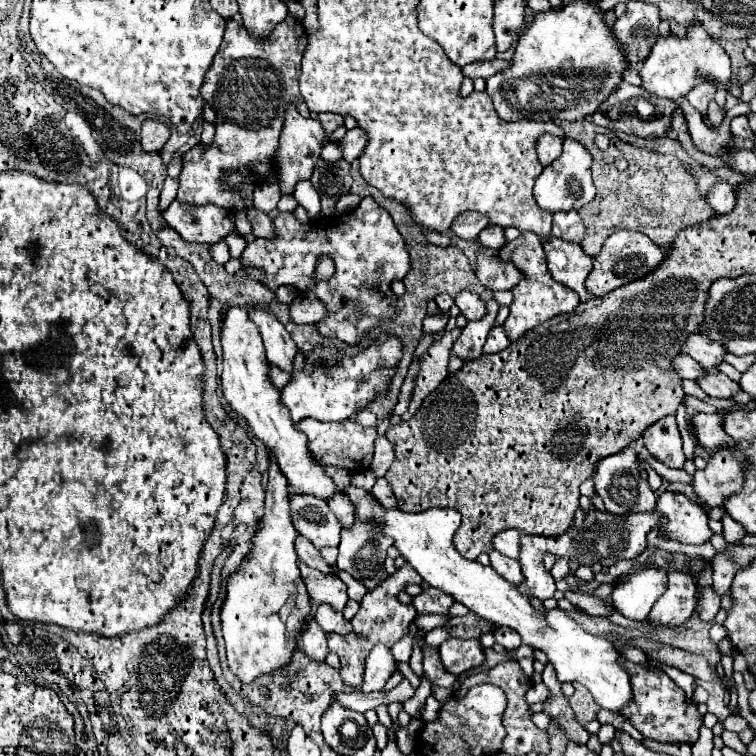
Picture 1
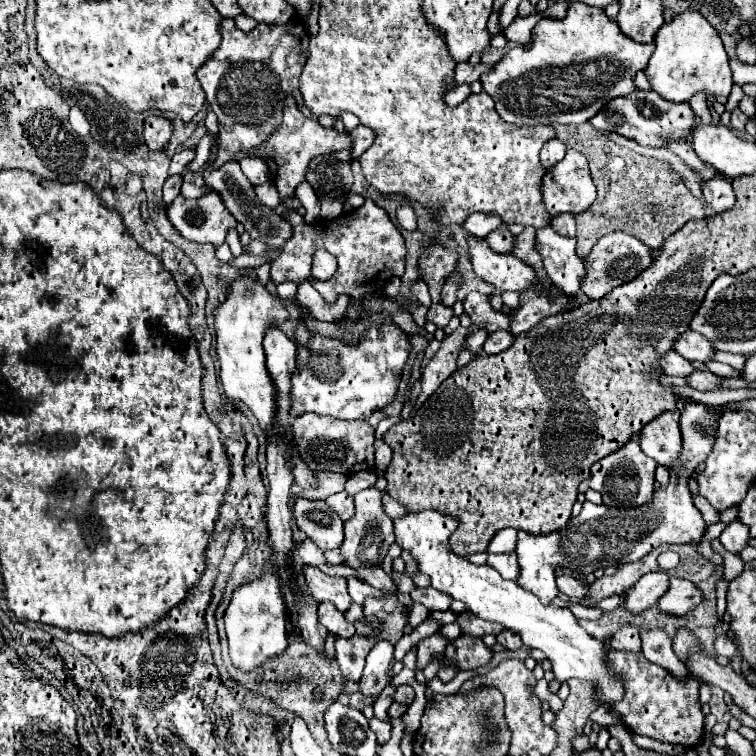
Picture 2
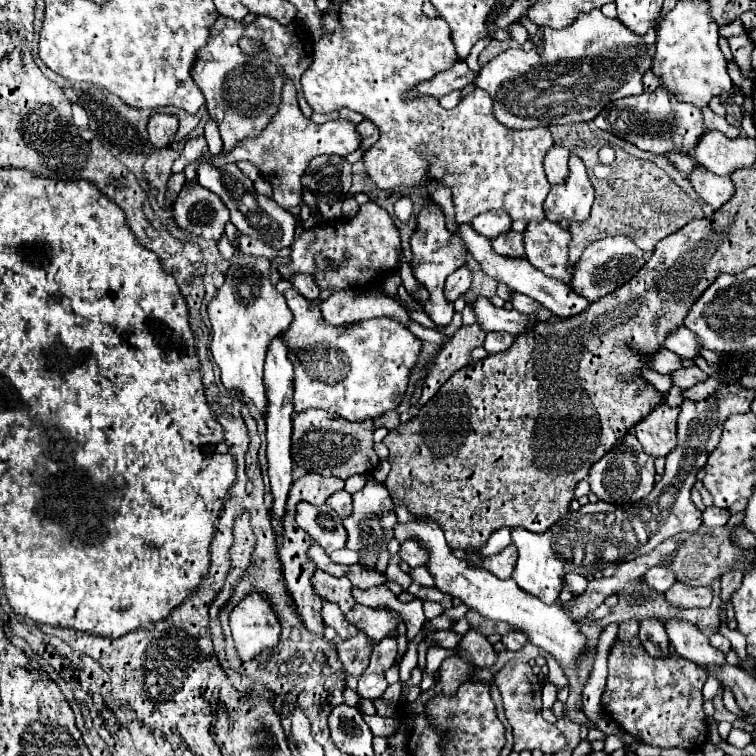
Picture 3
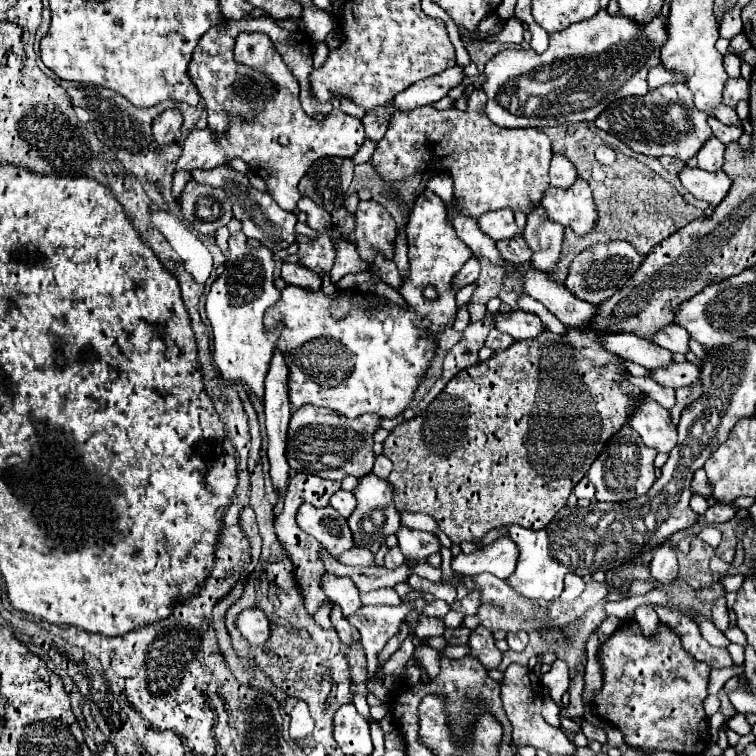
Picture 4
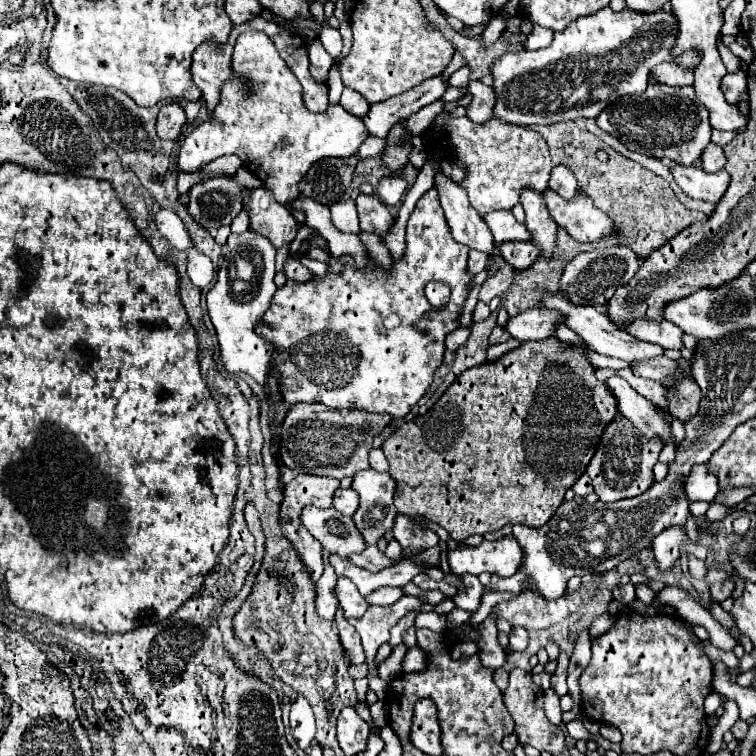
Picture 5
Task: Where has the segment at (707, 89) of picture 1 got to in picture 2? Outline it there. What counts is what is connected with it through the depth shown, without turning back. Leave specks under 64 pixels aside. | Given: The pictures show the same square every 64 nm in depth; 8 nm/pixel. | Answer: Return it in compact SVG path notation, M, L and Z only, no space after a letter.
M706 92L694 96L692 100L688 100L688 104L694 108L694 112L702 124L712 124L712 114L708 110L708 94Z

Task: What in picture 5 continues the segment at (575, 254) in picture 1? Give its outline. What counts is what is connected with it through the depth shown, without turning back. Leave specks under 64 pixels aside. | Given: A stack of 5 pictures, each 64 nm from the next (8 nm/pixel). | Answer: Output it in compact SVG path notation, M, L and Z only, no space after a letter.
M524 190L520 198L524 210L526 210L526 228L532 236L532 244L536 244L542 250L542 258L550 260L554 246L556 246L556 234L558 234L558 224L550 218L542 194L534 190Z

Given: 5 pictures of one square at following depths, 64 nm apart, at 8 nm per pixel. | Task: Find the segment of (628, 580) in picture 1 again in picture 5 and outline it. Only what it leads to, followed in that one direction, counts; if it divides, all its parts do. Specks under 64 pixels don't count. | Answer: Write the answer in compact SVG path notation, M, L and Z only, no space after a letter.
M670 526L662 534L658 534L652 542L652 550L656 556L656 568L660 574L668 574L674 562L680 556L680 546L686 542L686 534L682 526Z

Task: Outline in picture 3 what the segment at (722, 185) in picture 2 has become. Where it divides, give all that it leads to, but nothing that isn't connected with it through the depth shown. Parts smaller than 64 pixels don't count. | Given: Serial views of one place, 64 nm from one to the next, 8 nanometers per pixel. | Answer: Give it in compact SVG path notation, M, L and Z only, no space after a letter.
M698 168L688 176L698 196L710 204L714 210L722 208L734 196L734 184L728 176L718 176L712 172L700 172Z

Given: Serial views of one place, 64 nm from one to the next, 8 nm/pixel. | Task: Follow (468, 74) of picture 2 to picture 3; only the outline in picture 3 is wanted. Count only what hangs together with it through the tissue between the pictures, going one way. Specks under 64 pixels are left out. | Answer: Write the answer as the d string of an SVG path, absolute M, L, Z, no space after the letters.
M458 60L450 70L434 76L430 82L422 82L414 88L412 94L408 96L420 96L420 94L430 94L434 98L442 98L444 94L452 90L462 90L464 86L472 84L476 80L476 72L468 68L464 60Z

